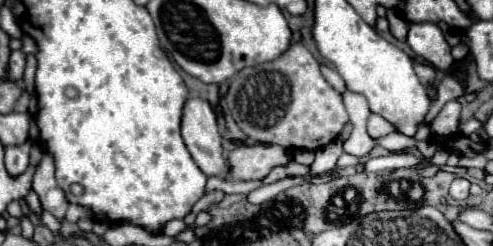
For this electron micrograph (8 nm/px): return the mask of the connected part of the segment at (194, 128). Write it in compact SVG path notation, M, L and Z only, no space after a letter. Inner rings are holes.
M189 97L185 101L181 117L181 137L193 161L205 175L227 173L217 115L207 101L199 97Z

